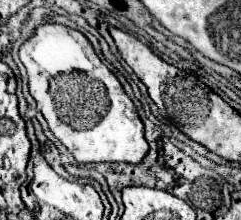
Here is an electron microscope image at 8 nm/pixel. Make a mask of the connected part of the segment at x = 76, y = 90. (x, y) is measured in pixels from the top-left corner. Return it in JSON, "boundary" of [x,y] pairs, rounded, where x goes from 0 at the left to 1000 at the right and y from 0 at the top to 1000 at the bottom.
{"boundary":[[[183,109],[83,209],[75,245],[116,318],[124,427],[158,464],[216,609],[332,745],[589,736],[614,700],[598,564],[490,355],[398,255],[340,145],[257,109]]]}

